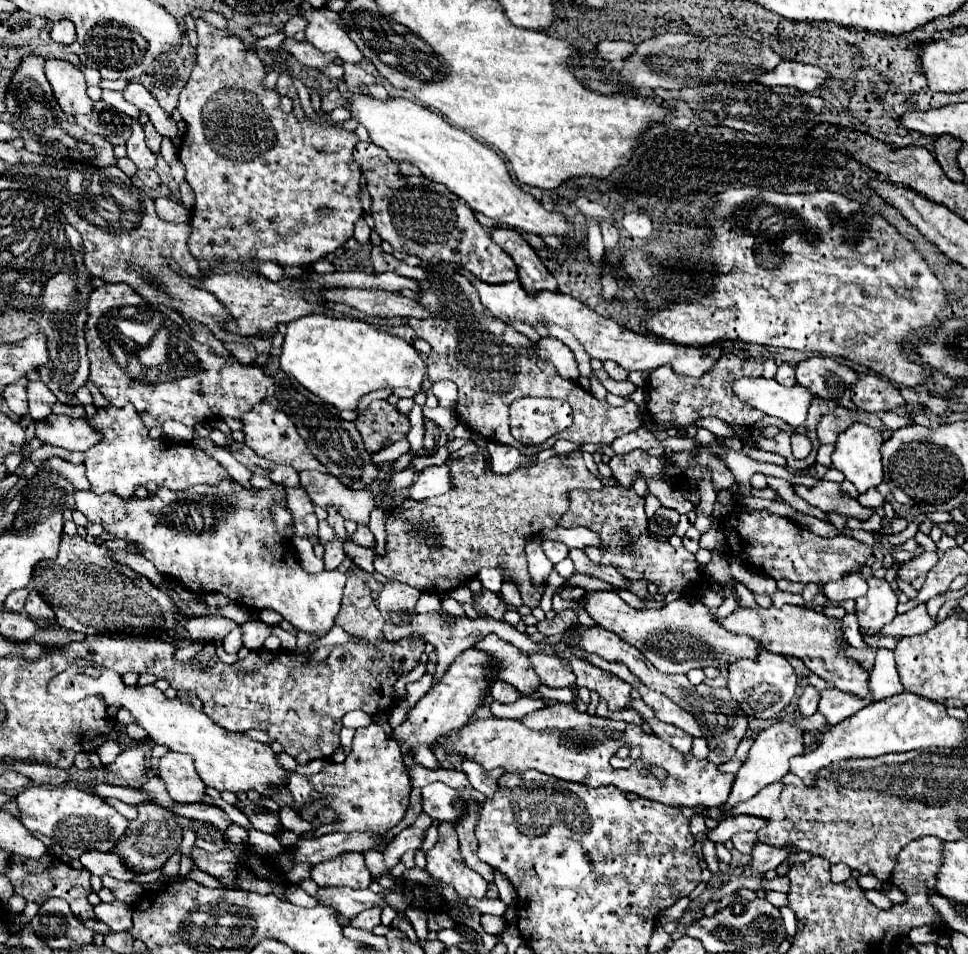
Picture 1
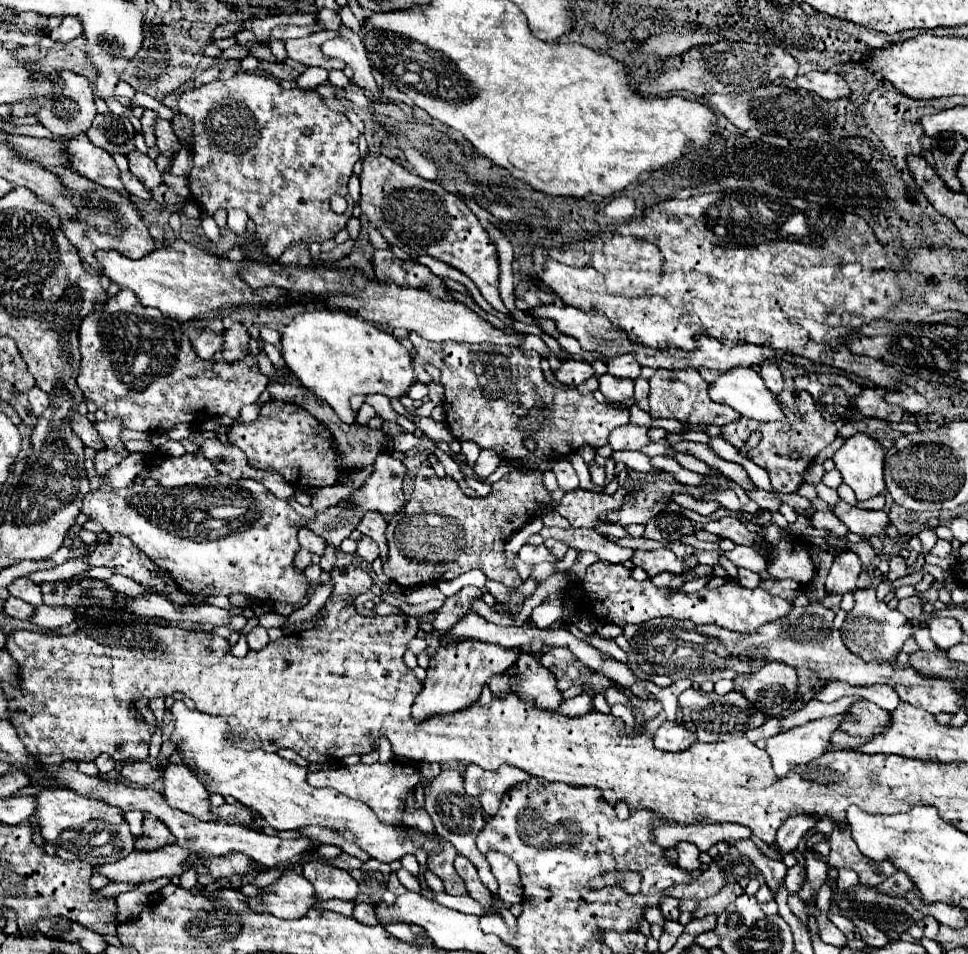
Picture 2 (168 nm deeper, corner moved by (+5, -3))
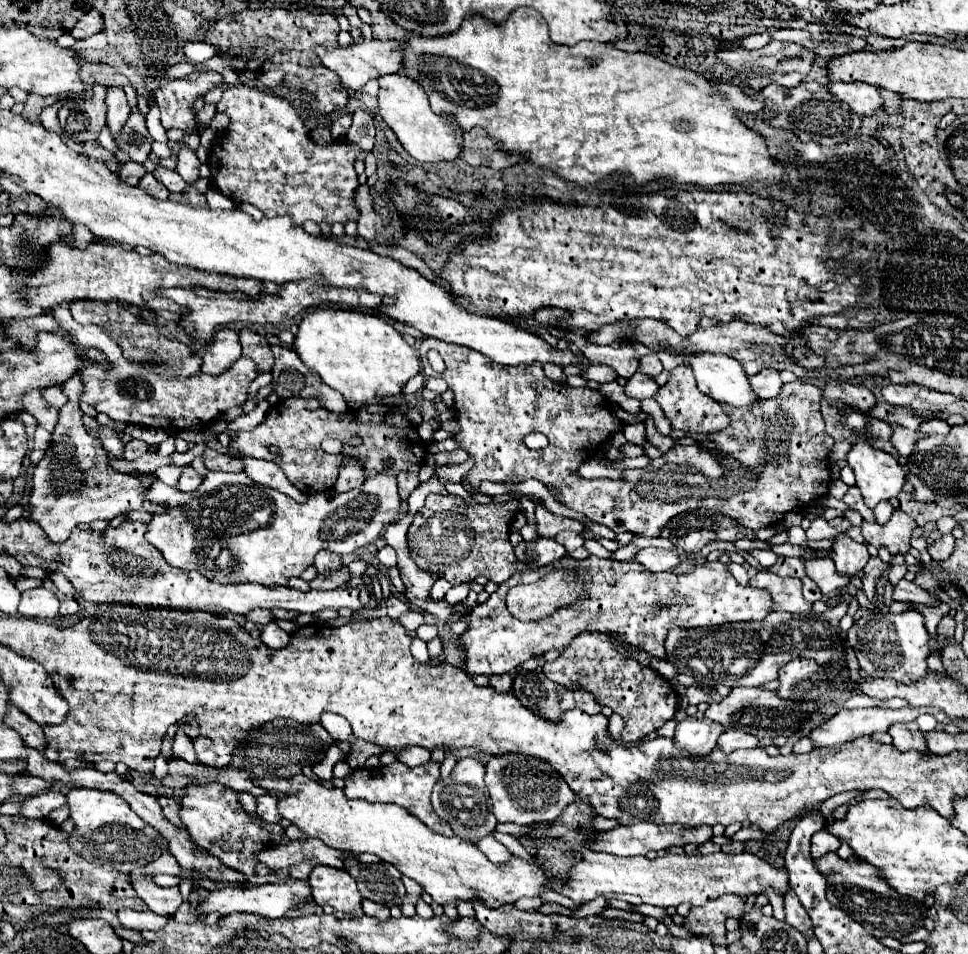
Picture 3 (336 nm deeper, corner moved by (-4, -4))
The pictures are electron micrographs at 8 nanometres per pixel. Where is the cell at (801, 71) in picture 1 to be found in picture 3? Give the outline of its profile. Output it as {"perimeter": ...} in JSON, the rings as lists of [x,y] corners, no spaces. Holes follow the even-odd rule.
{"perimeter":[[[832,82],[830,88],[834,96],[846,102],[860,116],[874,116],[884,106],[884,100],[876,86],[868,86],[862,82]]]}

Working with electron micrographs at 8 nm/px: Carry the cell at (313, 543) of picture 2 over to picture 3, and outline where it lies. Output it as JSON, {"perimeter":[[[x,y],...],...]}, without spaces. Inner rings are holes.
{"perimeter":[[[320,552],[316,556],[316,562],[314,562],[314,568],[318,574],[328,574],[332,570],[340,570],[342,568],[342,560],[338,554],[334,552]]]}

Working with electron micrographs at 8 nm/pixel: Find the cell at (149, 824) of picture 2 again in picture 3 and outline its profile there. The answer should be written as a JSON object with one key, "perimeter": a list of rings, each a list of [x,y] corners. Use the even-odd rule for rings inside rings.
{"perimeter":[[[158,796],[158,804],[162,806],[162,812],[164,812],[164,816],[172,822],[172,824],[176,824],[176,826],[182,826],[182,822],[180,822],[180,816],[178,816],[178,812],[180,812],[180,806],[178,806],[178,802],[176,800],[172,800],[172,798],[166,798],[166,796]]]}

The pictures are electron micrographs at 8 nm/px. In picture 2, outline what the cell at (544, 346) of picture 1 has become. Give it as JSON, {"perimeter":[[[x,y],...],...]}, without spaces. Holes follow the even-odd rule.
{"perimeter":[[[567,359],[567,361],[561,361],[561,367],[557,371],[553,371],[553,377],[563,385],[579,385],[585,379],[593,377],[593,367],[583,361]]]}

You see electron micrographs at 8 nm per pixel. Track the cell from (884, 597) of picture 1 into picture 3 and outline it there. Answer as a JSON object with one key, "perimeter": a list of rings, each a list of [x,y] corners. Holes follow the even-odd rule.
{"perimeter":[[[906,610],[902,614],[868,614],[848,630],[848,642],[856,650],[860,668],[872,678],[892,678],[902,684],[924,678],[924,674],[928,674],[926,658],[940,654],[946,648],[946,642],[940,636],[936,638],[934,650],[930,648],[930,634],[924,628],[924,616],[916,610]]]}

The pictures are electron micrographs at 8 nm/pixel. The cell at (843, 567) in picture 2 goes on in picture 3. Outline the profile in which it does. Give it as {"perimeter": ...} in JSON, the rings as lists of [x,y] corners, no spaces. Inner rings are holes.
{"perimeter":[[[836,534],[830,558],[834,560],[834,564],[836,564],[836,568],[838,568],[840,574],[856,576],[866,566],[870,554],[868,554],[868,550],[866,550],[864,544],[854,542],[846,534]]]}

